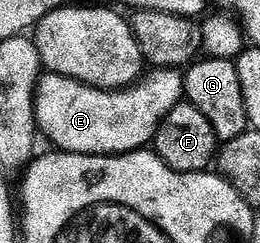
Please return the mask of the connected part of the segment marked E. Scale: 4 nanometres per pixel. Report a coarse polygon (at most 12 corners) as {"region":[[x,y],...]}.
{"region":[[177,69],[129,89],[49,71],[34,119],[55,150],[116,157],[153,142],[184,97]]}

